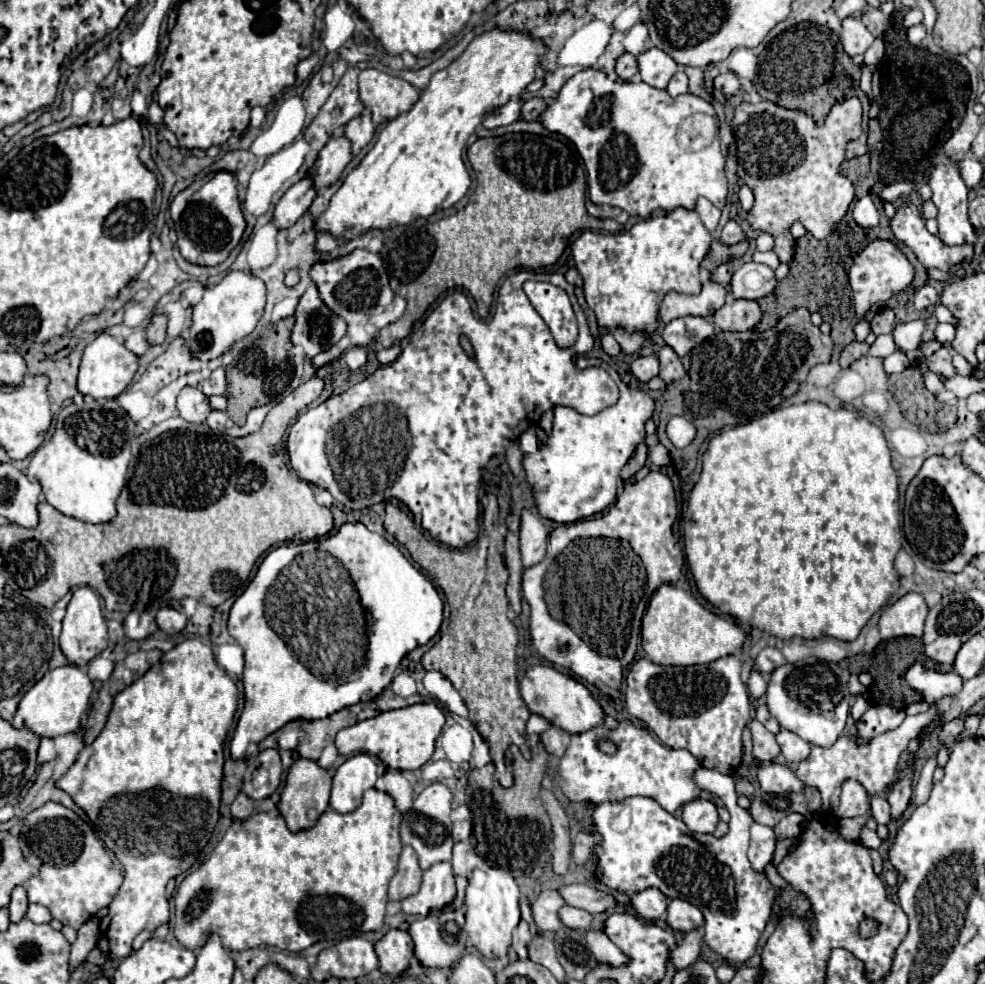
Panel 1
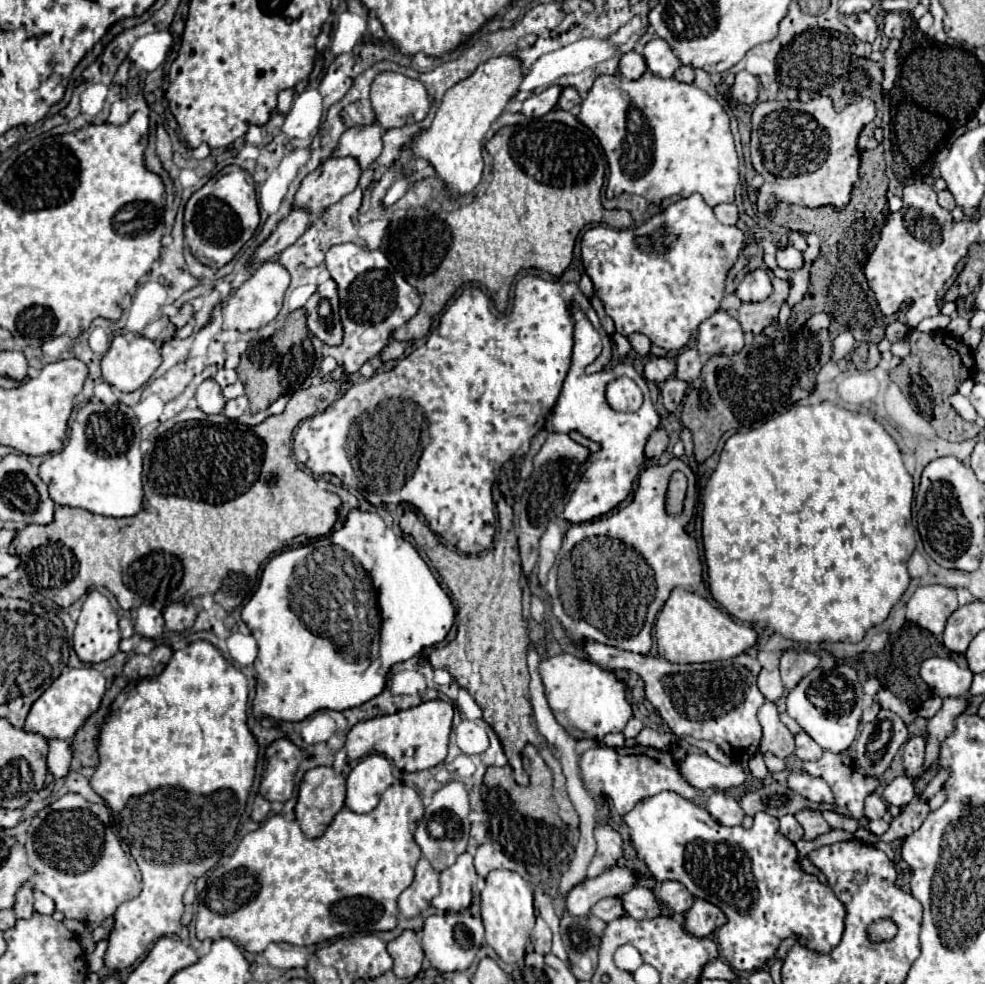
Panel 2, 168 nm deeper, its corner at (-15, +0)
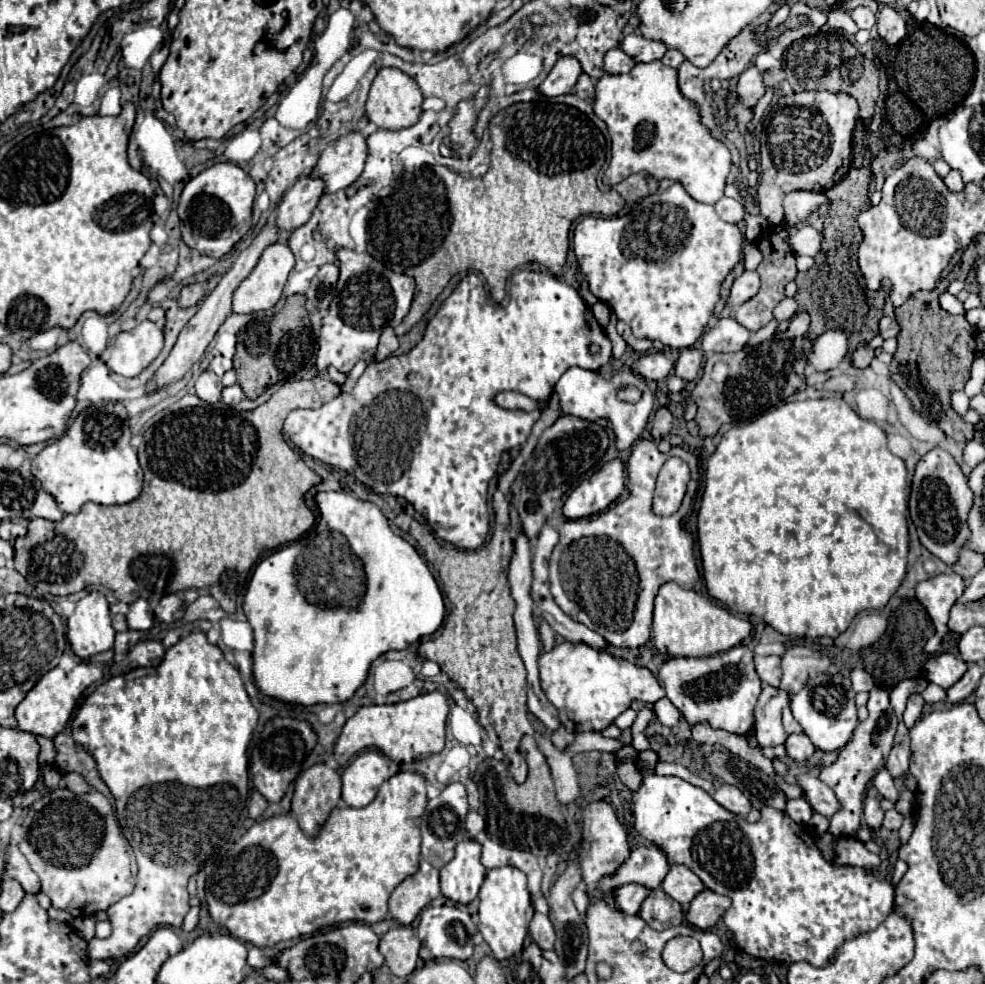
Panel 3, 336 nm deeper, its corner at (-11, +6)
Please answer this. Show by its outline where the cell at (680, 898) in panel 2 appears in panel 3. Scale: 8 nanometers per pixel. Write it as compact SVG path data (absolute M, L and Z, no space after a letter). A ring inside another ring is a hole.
M671 865L661 887L669 897L673 897L677 903L683 905L691 903L693 897L705 889L701 879L685 865Z

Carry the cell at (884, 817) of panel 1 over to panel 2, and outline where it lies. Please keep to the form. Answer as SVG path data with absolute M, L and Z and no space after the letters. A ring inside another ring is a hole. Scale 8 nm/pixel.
M895 777L883 791L883 799L889 805L905 807L915 799L915 787L909 777Z

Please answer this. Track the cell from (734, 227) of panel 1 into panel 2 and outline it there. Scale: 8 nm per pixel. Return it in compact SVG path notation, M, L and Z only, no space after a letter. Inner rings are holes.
M691 195L689 199L681 199L635 229L613 229L603 225L587 229L581 239L581 257L587 275L595 285L597 297L603 301L607 315L615 321L617 333L625 337L631 333L643 333L657 347L681 349L689 343L699 323L719 309L725 293L727 271L733 267L743 247L743 231L739 227L727 227L719 223L703 197Z

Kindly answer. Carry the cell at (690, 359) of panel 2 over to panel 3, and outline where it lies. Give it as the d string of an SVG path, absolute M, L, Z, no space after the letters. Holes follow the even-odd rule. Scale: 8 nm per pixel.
M687 347L679 353L679 359L675 363L675 375L681 377L683 381L693 381L701 373L701 363L703 363L701 351L695 347Z

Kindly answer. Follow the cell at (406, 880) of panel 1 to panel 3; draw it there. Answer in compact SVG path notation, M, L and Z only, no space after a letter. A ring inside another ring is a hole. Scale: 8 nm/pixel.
M421 861L419 871L409 875L389 897L389 913L401 925L409 925L423 907L441 895L439 871Z

